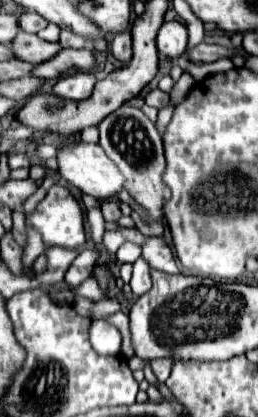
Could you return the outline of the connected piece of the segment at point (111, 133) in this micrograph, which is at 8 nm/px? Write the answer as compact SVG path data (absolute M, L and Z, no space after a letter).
M124 104L106 120L100 122L100 140L98 144L104 148L108 158L118 166L120 174L124 176L124 188L130 192L132 200L146 210L146 216L142 220L146 224L162 222L164 224L164 204L170 198L170 190L164 184L164 172L166 172L166 158L164 158L164 146L162 138L140 108Z

